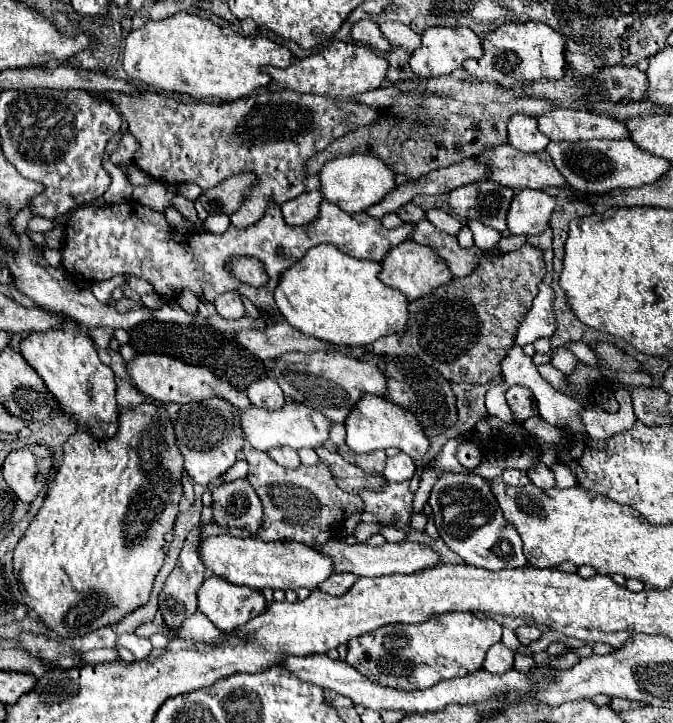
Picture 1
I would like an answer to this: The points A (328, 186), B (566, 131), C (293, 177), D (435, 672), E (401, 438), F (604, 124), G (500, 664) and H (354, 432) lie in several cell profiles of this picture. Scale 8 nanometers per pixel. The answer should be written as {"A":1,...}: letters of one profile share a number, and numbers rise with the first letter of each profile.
{"A":1,"B":2,"C":3,"D":4,"E":5,"F":2,"G":6,"H":5}

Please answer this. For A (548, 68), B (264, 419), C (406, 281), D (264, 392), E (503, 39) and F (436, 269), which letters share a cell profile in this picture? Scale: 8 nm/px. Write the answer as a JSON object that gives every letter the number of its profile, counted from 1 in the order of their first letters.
{"A":1,"B":2,"C":3,"D":4,"E":1,"F":3}

